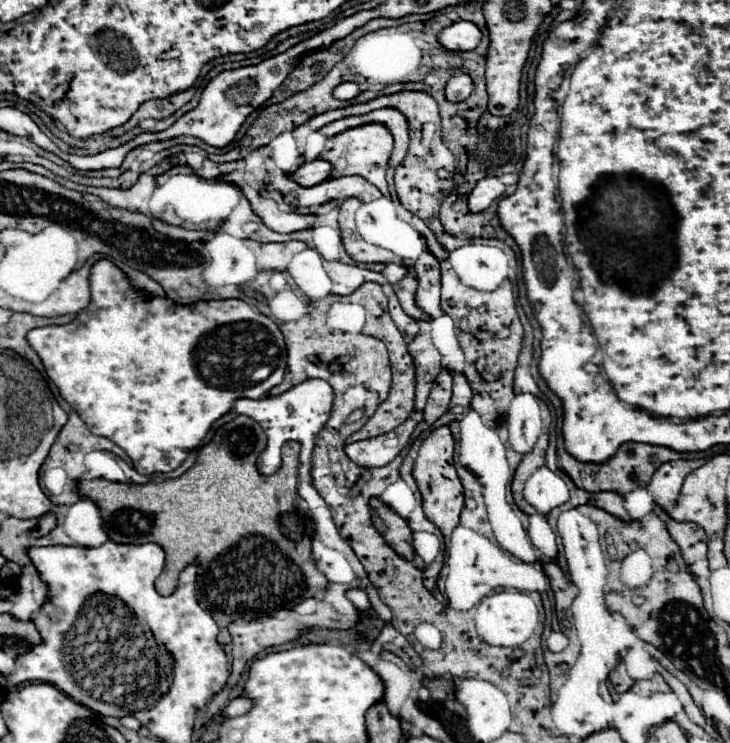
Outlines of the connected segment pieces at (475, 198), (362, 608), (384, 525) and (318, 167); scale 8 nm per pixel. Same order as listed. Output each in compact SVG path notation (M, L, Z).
M496 176L482 178L474 186L474 190L470 192L470 196L468 196L468 208L470 208L470 212L482 212L482 210L486 210L496 198L500 198L504 194L504 190L506 190L506 186Z
M350 588L348 590L348 600L356 606L358 612L368 612L368 608L370 608L368 594L362 588Z
M372 498L372 522L376 530L384 536L384 540L406 560L414 558L412 548L412 530L404 518L400 518L390 506L386 506L380 498Z
M312 160L312 162L304 162L294 174L292 178L300 184L300 186L314 186L314 184L320 184L324 182L326 178L330 178L330 170L332 170L332 164L328 160Z

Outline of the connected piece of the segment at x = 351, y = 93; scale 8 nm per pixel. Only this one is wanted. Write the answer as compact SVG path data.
M342 82L342 84L336 86L334 96L340 98L340 100L352 100L358 92L360 92L360 86L358 84L354 84L354 82Z

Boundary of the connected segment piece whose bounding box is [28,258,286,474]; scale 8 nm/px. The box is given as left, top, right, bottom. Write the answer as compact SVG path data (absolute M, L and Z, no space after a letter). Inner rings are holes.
M106 258L94 262L94 266L90 270L90 294L92 294L90 304L84 310L80 310L72 322L68 322L64 326L44 326L44 328L30 330L28 342L42 358L46 374L58 386L62 398L80 414L80 418L84 418L84 422L88 422L88 428L92 430L92 434L100 434L100 436L116 442L130 456L134 470L140 474L170 472L170 470L178 468L184 462L184 458L202 444L212 422L218 420L222 414L226 414L232 408L234 400L264 398L270 392L270 388L278 386L284 378L286 344L284 344L284 336L282 336L280 328L276 326L274 320L260 314L254 306L246 304L244 300L226 298L226 300L198 300L194 304L176 304L168 296L160 296L160 298L152 298L152 302L144 302L144 298L140 300L140 294L136 294L136 290L132 290L132 282L128 282L128 276L114 262L110 262Z

